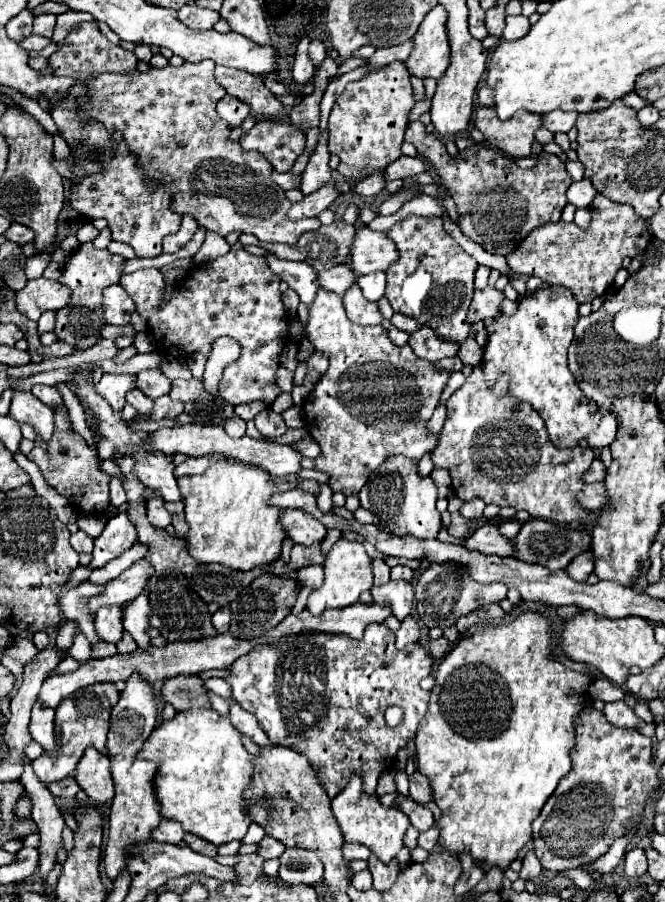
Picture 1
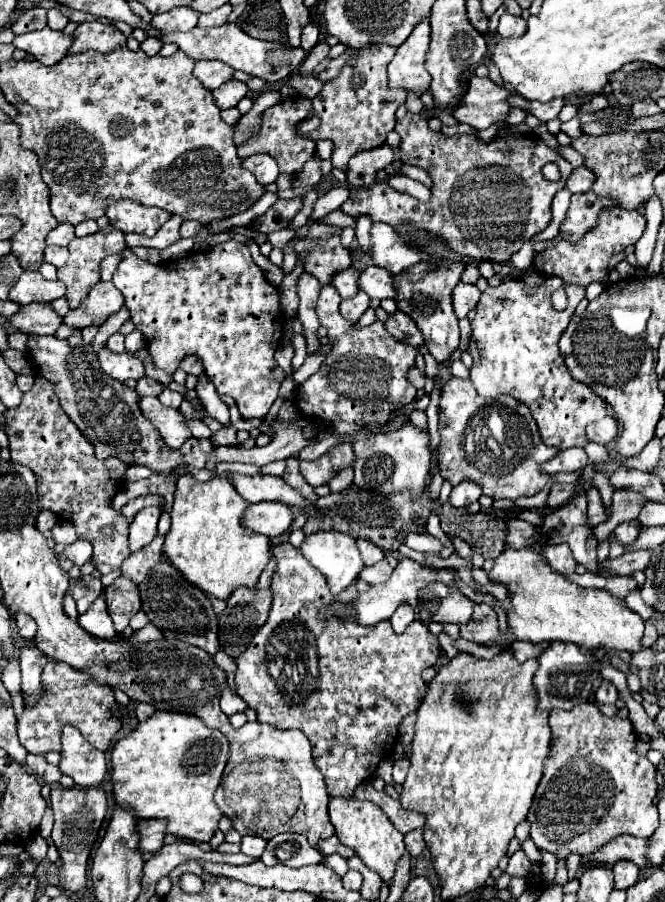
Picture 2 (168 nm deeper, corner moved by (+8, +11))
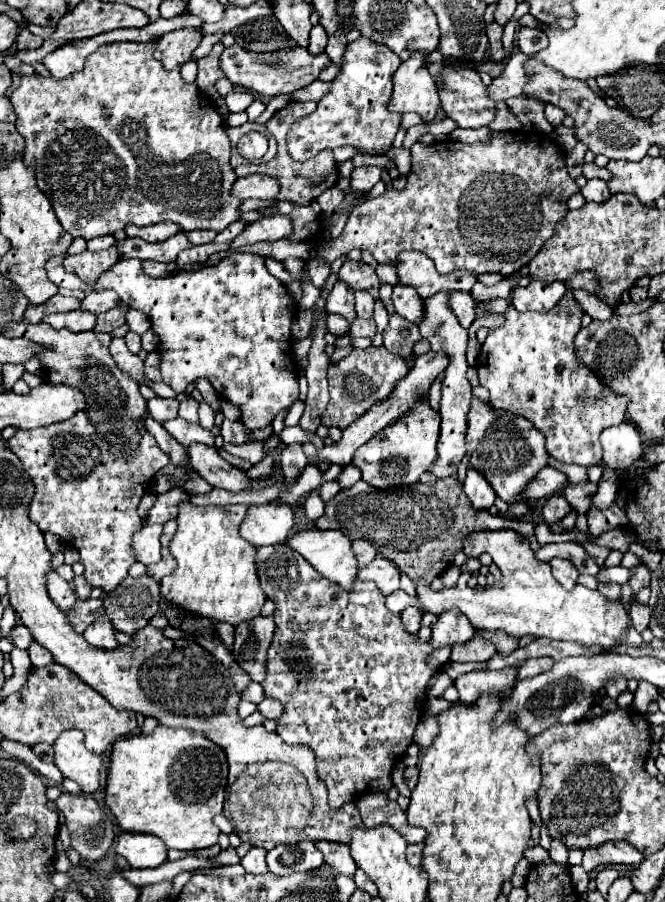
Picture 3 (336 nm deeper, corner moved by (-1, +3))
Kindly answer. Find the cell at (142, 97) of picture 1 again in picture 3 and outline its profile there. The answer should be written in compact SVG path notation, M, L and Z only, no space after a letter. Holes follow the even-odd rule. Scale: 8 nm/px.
M108 43L108 45L98 47L86 59L86 65L82 71L76 71L64 79L34 75L34 83L32 83L32 77L24 77L20 87L16 91L12 91L10 103L12 103L16 117L18 117L16 129L24 137L24 143L26 143L24 159L28 163L34 161L38 187L48 195L60 225L72 237L80 235L84 239L94 239L100 235L112 235L114 231L124 229L124 225L128 225L128 223L142 227L142 225L152 225L152 223L160 223L160 221L174 221L184 231L192 231L192 229L222 231L222 229L226 229L226 225L240 219L242 199L234 197L230 191L234 181L236 181L236 173L230 165L230 139L228 139L226 129L224 129L226 127L224 117L216 111L214 103L200 93L196 83L186 83L182 79L180 69L182 69L182 65L178 65L172 71L164 69L164 65L152 57L152 43L146 43L146 45L144 43Z

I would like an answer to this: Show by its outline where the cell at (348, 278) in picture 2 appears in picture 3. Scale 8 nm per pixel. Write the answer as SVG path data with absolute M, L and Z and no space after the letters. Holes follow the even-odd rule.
M364 289L356 291L356 313L358 313L358 317L370 319L372 317L372 307L374 307L374 297Z

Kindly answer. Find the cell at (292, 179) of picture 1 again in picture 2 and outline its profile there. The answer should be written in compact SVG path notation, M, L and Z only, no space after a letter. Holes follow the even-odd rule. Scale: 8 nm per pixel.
M253 155L253 157L247 157L243 161L245 169L249 169L257 181L261 185L269 185L269 183L275 183L277 175L279 175L279 169L277 169L277 161L269 155Z

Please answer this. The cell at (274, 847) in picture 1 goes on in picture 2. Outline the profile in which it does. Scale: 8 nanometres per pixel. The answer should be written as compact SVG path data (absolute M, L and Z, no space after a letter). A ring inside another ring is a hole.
M245 835L241 839L241 853L247 855L247 857L253 857L253 859L259 859L261 853L265 849L265 839L257 837L257 835Z

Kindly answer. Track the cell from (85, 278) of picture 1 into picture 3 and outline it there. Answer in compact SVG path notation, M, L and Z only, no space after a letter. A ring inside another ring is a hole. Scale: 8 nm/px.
M112 245L106 251L84 251L80 255L66 255L64 257L64 267L76 273L86 285L96 285L102 273L106 273L116 261L120 259L118 247Z

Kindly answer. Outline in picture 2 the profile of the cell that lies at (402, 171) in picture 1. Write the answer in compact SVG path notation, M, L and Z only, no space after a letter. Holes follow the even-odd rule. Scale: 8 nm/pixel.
M381 145L379 149L369 149L367 153L357 153L351 157L347 165L347 183L351 187L367 187L375 183L375 175L379 169L387 167L395 161L395 151L387 145Z

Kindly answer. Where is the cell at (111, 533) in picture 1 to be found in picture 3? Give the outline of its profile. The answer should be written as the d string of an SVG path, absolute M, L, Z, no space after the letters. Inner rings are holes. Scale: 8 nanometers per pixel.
M172 487L170 491L162 493L156 497L152 509L148 509L148 515L146 515L146 523L166 523L170 519L176 519L178 515L178 503L184 501L184 499L190 499L186 493L180 493L180 489Z

